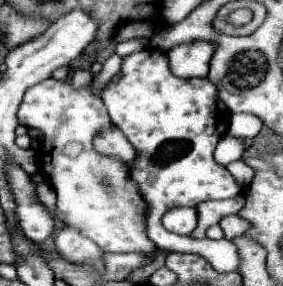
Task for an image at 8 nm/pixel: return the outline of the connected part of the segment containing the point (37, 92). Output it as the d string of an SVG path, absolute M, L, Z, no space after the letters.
M47 78L31 86L17 110L19 124L37 128L45 134L47 146L41 146L39 162L43 176L57 194L53 216L63 224L81 230L105 252L145 252L155 250L145 234L145 202L135 182L129 182L127 164L103 156L93 150L93 138L101 128L113 126L109 122L101 94L91 94L91 86L75 90L71 82Z

